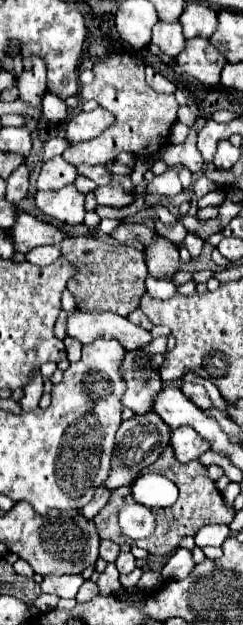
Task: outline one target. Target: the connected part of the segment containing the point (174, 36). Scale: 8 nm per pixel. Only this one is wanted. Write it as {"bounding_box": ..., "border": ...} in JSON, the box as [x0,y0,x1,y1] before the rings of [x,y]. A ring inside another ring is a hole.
{"bounding_box":[151,22,185,58],"border":[[[157,22],[153,26],[151,42],[155,46],[159,46],[161,52],[165,52],[167,56],[175,58],[183,50],[183,46],[185,46],[181,24],[179,22]]]}

